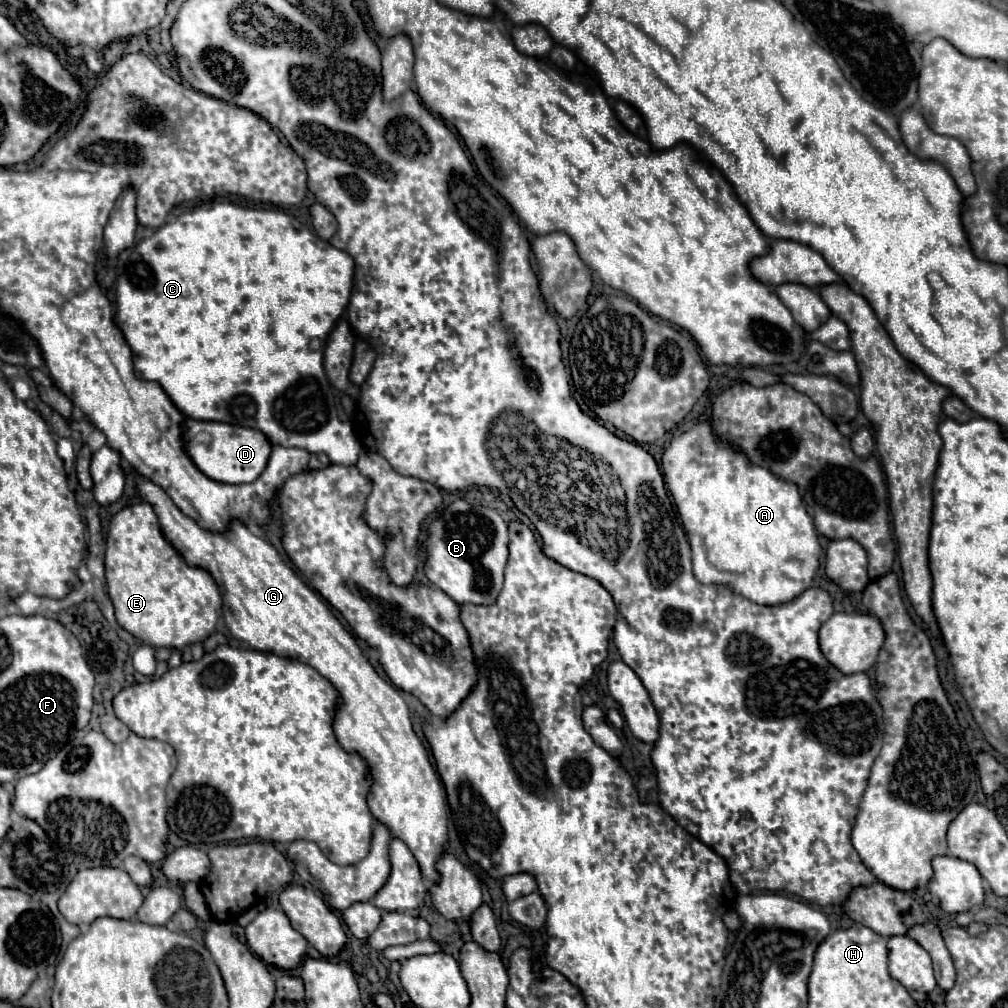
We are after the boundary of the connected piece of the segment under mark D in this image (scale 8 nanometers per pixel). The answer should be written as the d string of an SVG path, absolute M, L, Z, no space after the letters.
M187 418L187 430L183 434L185 450L195 462L195 466L209 478L225 484L249 484L257 480L257 476L265 470L271 444L261 430L223 424L223 422L199 422Z

